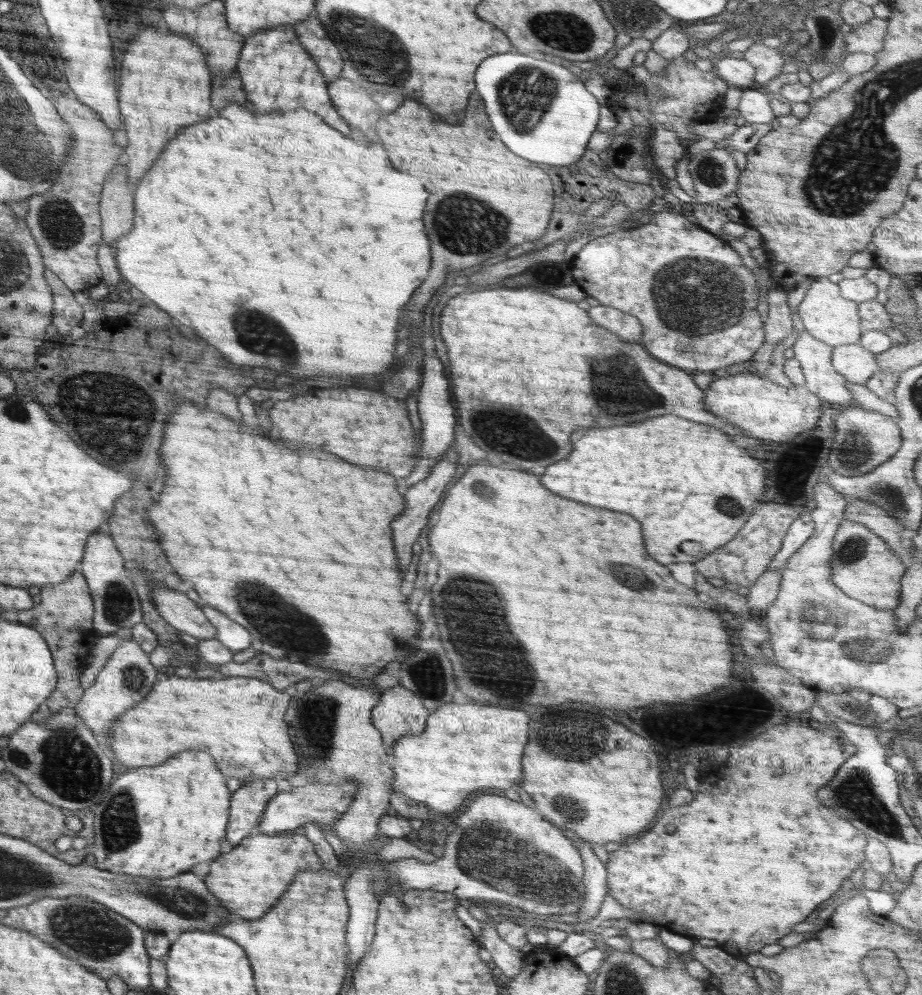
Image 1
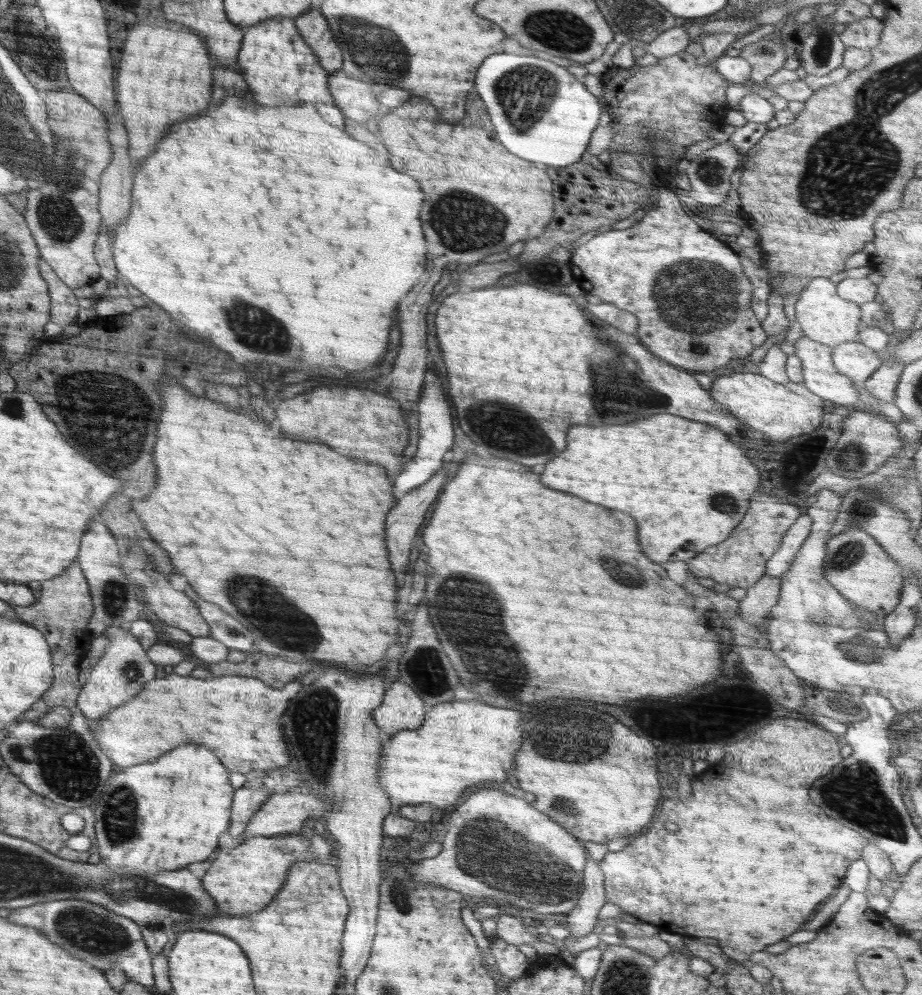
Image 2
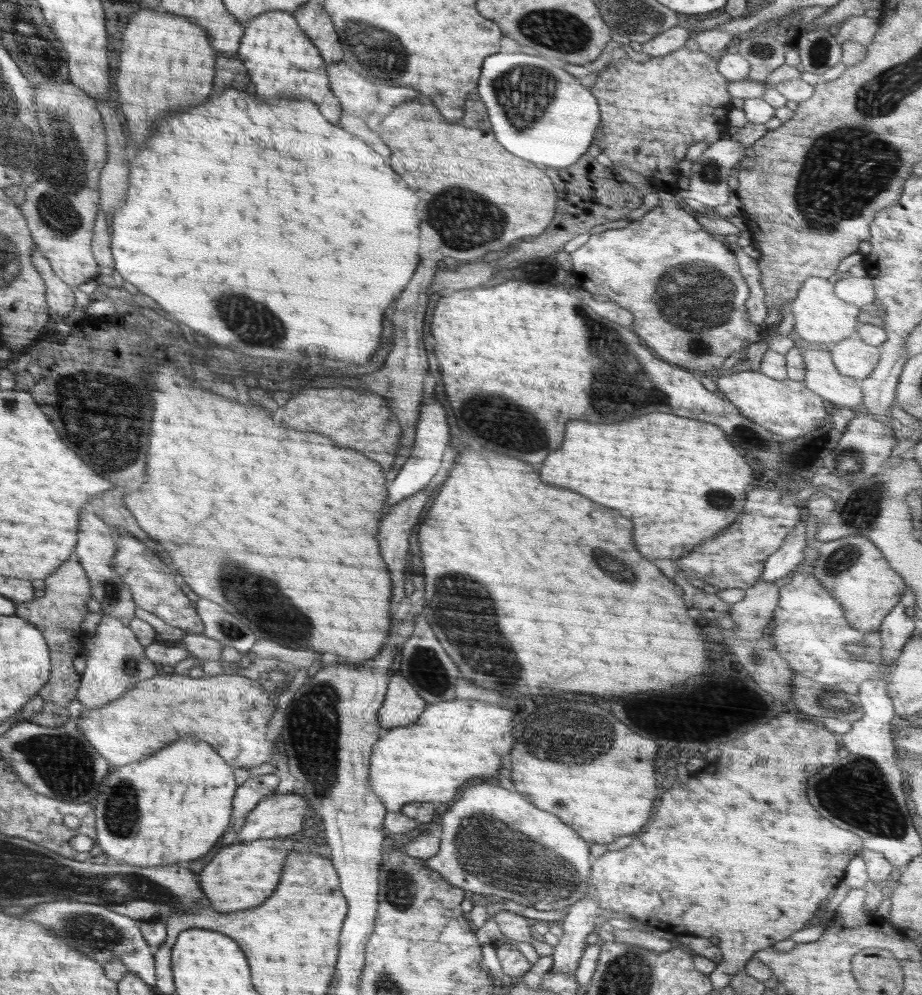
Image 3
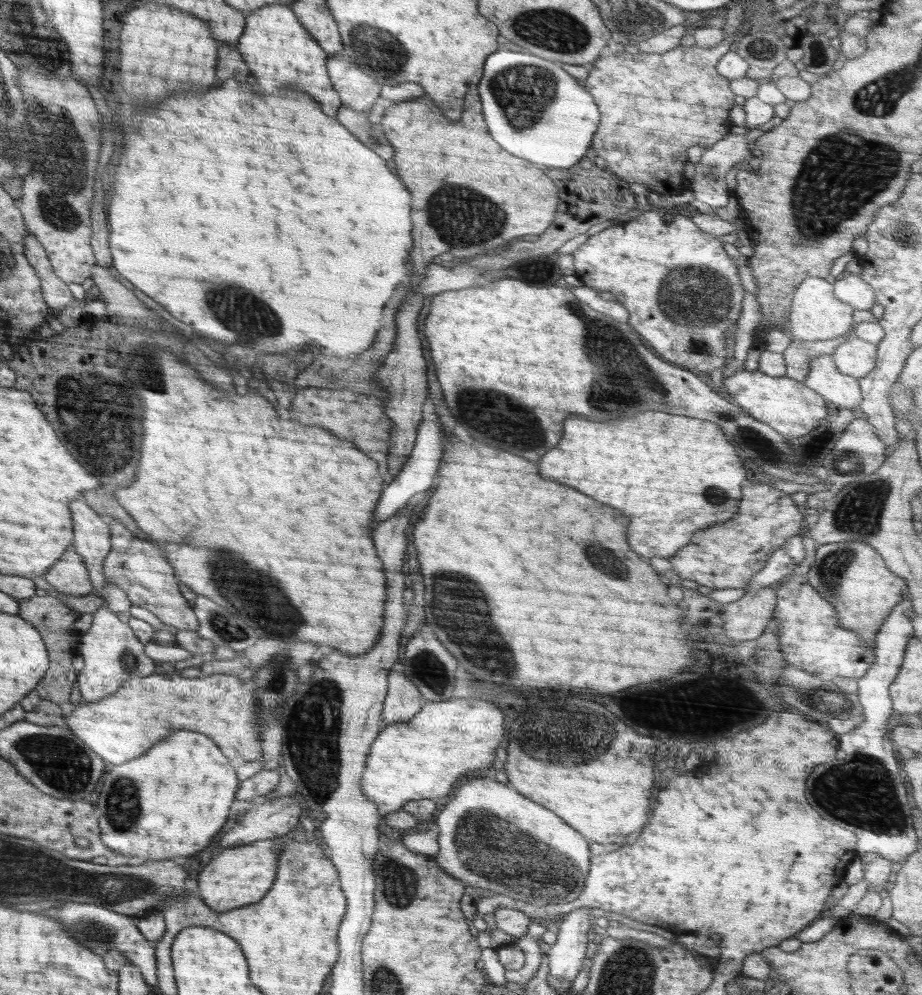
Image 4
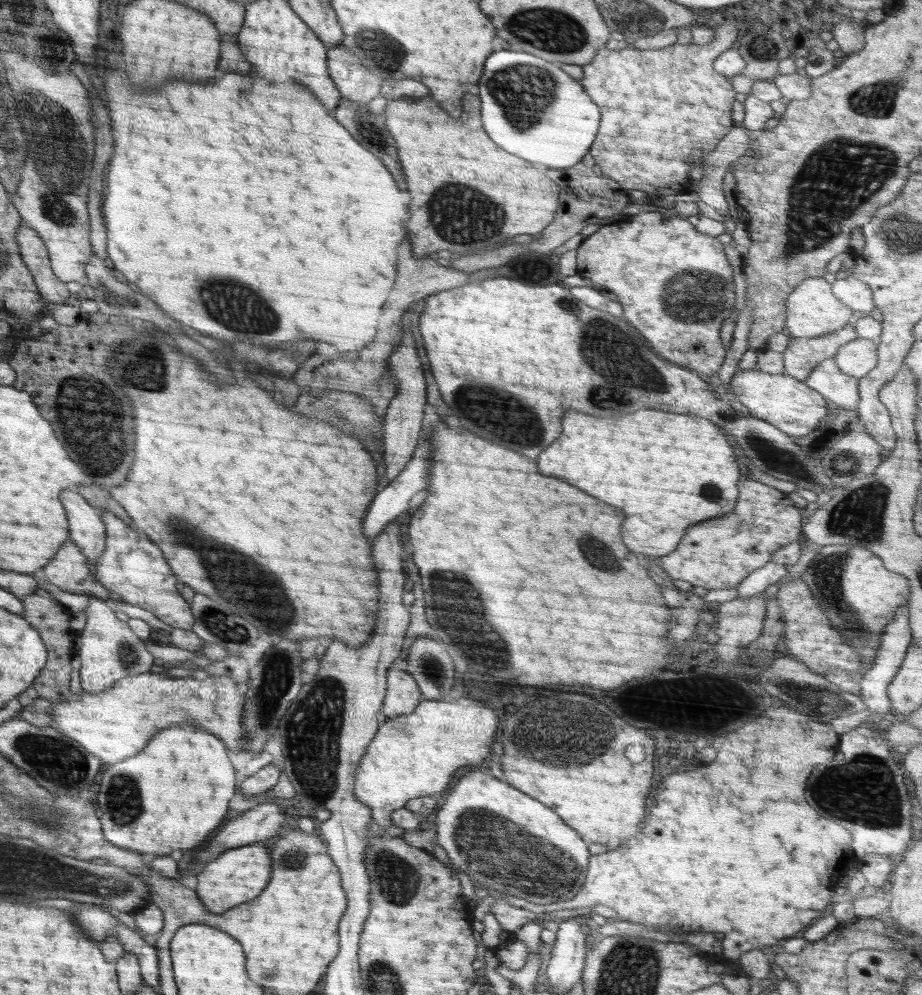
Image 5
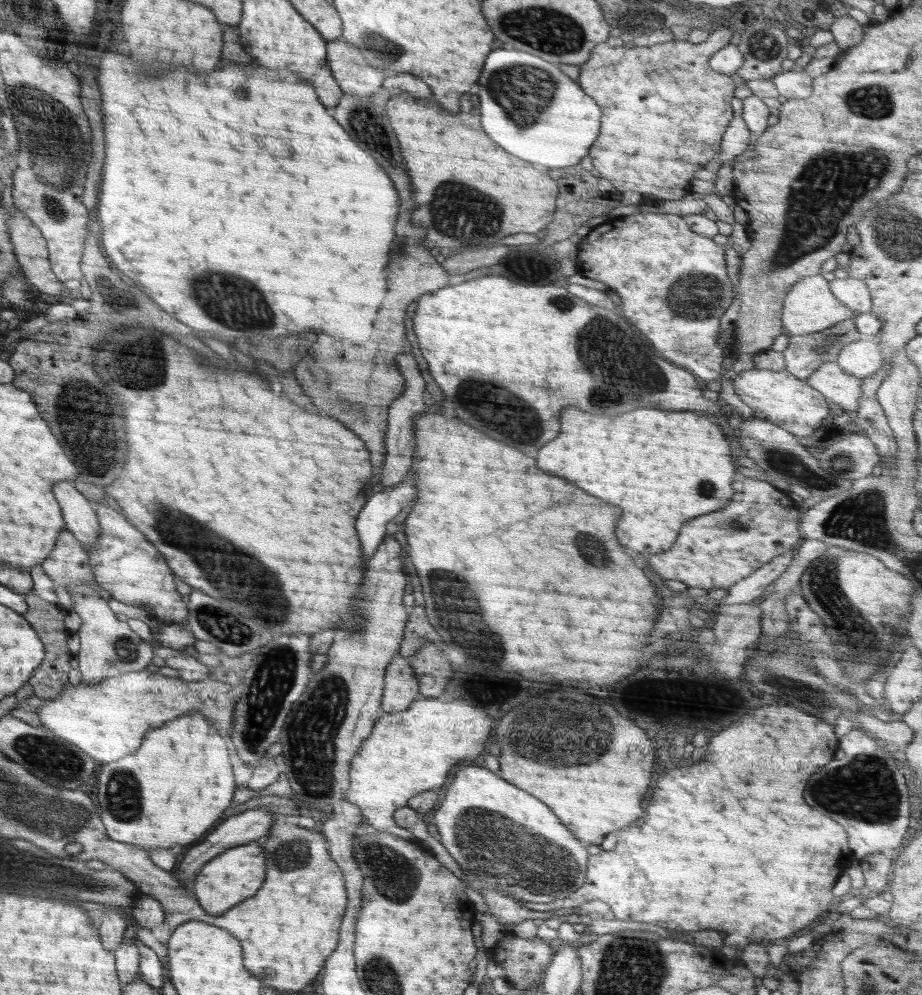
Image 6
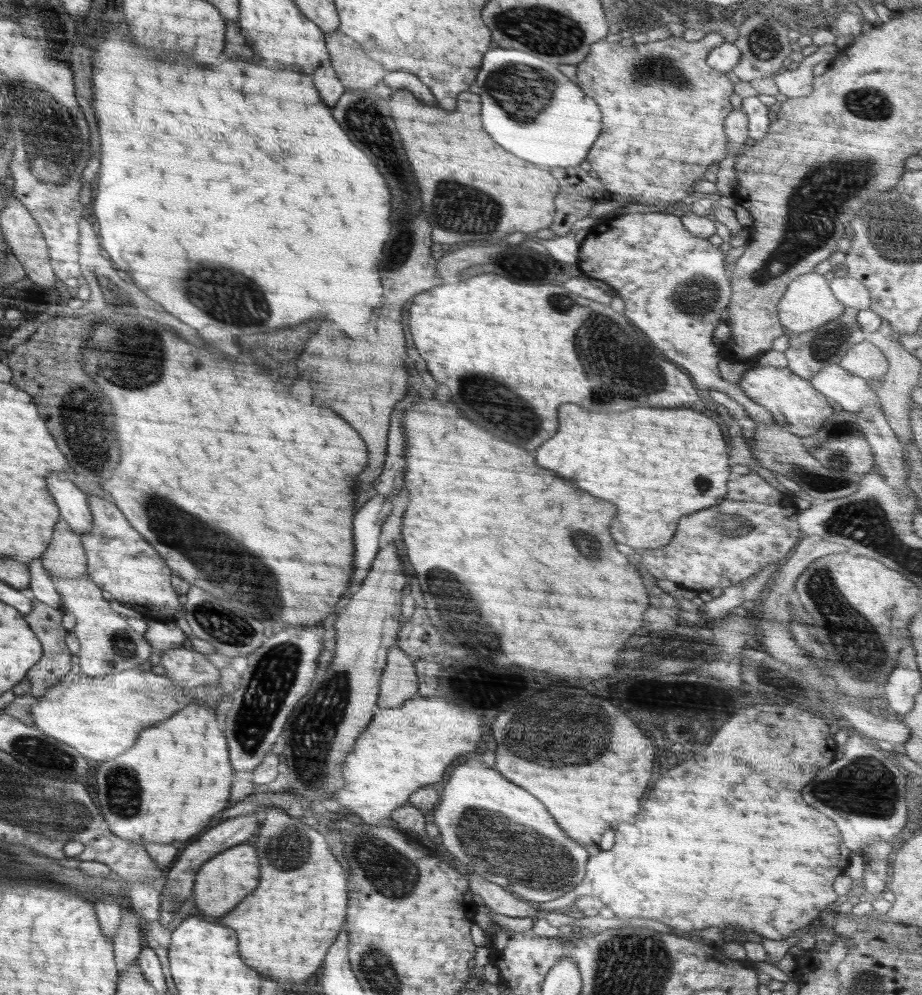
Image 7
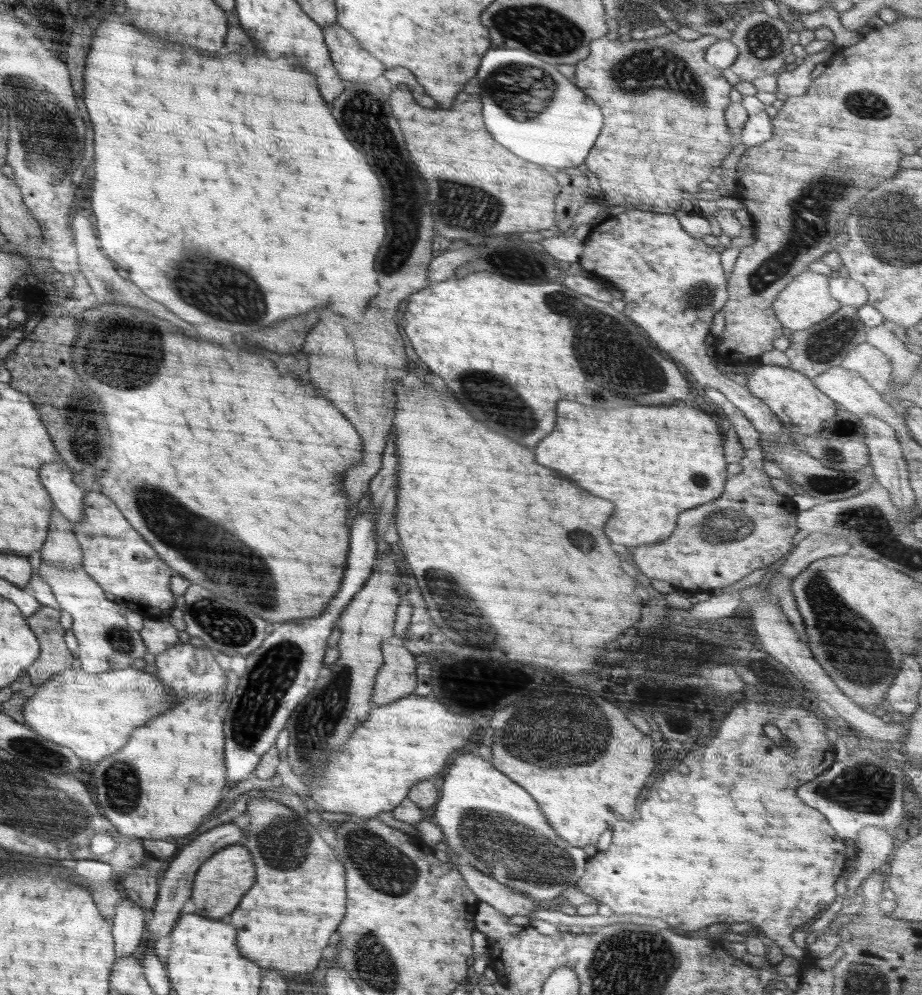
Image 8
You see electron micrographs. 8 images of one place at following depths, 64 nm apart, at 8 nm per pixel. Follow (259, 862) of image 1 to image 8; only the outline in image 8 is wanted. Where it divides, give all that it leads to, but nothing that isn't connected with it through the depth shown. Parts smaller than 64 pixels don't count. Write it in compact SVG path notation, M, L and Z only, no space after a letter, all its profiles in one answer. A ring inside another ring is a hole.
M228 846L220 850L212 858L208 858L196 872L196 880L191 892L191 899L196 906L195 913L206 918L222 918L230 914L238 906L240 898L254 886L254 882L256 882L254 862L244 846Z

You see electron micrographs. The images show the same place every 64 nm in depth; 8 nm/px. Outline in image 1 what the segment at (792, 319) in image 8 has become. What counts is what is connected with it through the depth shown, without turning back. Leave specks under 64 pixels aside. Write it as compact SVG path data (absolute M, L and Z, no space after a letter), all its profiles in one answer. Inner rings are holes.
M834 278L813 279L803 301L797 307L797 312L807 332L816 340L825 342L831 347L857 343L863 332L860 327L859 304L839 294Z

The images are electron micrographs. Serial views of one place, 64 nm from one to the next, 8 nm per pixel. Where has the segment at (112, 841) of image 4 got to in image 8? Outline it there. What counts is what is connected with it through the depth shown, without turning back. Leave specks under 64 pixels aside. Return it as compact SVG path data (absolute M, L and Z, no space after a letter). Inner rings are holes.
M181 641L157 654L158 671L154 676L170 684L172 690L168 688L168 692L174 692L174 698L176 702L180 698L180 704L174 704L172 712L134 730L134 738L130 738L126 750L104 758L96 766L94 778L98 784L98 804L122 834L141 840L188 836L202 824L204 816L220 804L222 790L227 785L225 735L223 719L216 716L216 710L224 700L226 676L214 662L215 655L210 648L194 647Z

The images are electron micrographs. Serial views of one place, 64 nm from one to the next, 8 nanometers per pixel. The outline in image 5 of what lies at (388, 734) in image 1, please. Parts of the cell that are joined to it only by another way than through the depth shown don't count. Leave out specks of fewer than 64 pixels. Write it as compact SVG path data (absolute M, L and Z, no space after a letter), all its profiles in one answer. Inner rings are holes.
M391 666L387 672L387 691L382 712L386 719L410 714L424 699L417 682L405 670Z

